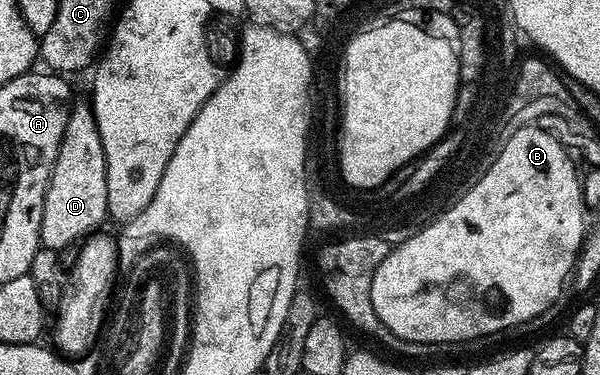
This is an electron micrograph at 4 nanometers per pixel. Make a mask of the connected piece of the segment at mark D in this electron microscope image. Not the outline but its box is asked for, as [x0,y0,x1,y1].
[39,103,107,250]

